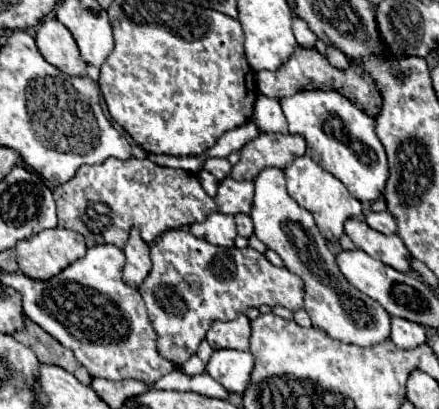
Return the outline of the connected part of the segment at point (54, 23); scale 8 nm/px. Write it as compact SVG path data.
M48 16L46 20L42 20L40 30L36 34L36 46L40 54L50 64L60 68L64 74L86 76L86 62L80 58L74 36L54 16Z

